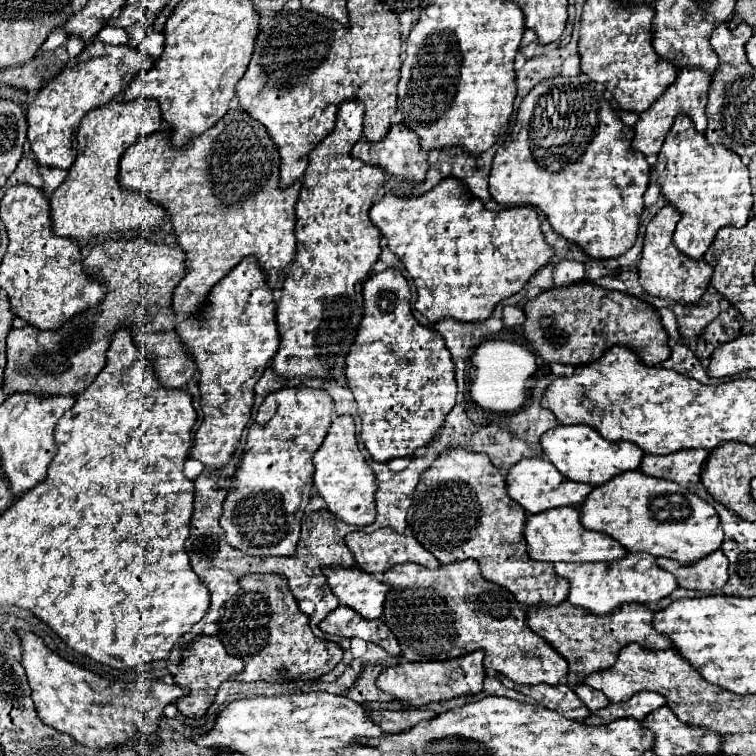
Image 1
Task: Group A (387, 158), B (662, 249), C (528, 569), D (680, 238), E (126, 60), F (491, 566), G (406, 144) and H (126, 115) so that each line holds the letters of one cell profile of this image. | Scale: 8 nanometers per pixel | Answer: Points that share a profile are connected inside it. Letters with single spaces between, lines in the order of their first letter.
A G
B
C F
D
E
H

